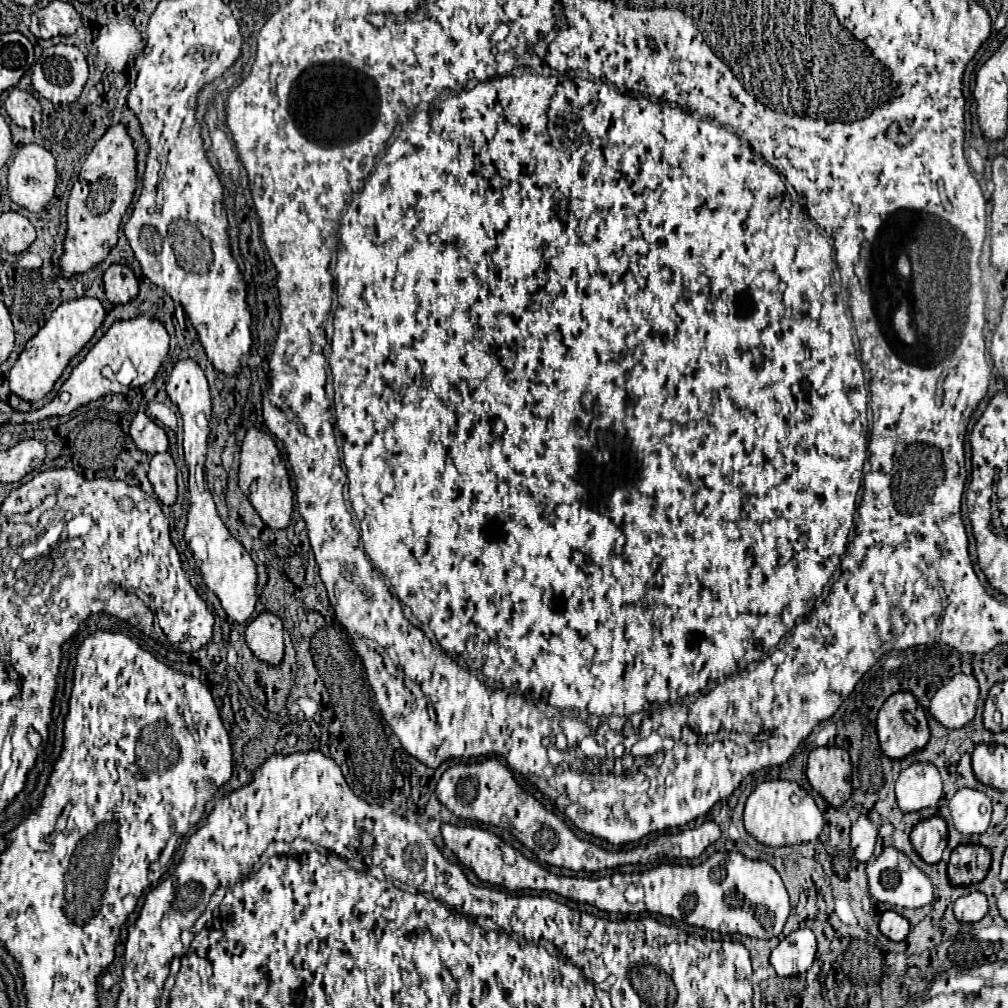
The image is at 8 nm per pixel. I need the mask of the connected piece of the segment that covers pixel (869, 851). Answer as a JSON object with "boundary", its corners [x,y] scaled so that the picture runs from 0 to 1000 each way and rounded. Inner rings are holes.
{"boundary":[[[852,810],[844,819],[844,843],[852,855],[860,855],[866,849],[870,835],[870,821],[860,810]]]}

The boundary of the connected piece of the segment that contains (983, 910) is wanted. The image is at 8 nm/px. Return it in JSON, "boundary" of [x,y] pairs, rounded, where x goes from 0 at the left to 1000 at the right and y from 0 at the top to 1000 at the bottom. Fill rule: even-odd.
{"boundary":[[[963,885],[947,895],[947,911],[951,915],[971,915],[979,907],[979,891],[973,885]]]}

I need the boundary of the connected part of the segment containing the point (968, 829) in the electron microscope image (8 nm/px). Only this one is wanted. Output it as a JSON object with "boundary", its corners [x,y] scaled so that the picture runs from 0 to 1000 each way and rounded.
{"boundary":[[[951,782],[941,794],[943,813],[947,821],[957,827],[975,827],[981,821],[983,813],[983,794],[965,782]]]}

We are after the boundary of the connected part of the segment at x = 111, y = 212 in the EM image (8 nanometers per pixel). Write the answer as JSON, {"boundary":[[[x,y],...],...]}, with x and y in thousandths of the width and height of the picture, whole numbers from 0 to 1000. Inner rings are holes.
{"boundary":[[[118,121],[110,125],[102,137],[96,139],[94,147],[82,161],[66,202],[68,224],[64,236],[64,250],[61,254],[61,268],[64,274],[74,274],[90,268],[100,258],[104,258],[110,246],[116,242],[116,230],[122,210],[126,210],[136,188],[134,153],[136,151],[126,131],[126,125]]]}

